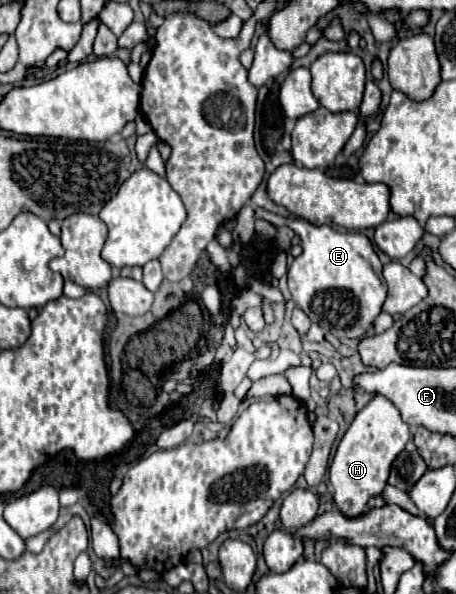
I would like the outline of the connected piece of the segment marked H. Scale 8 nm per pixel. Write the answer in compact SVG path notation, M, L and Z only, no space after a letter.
M375 395L365 409L357 413L345 437L341 439L337 453L331 461L331 479L329 487L333 493L333 505L345 517L361 517L367 513L369 499L383 493L391 463L405 449L405 443L411 439L407 423L403 423L395 405L383 395Z

